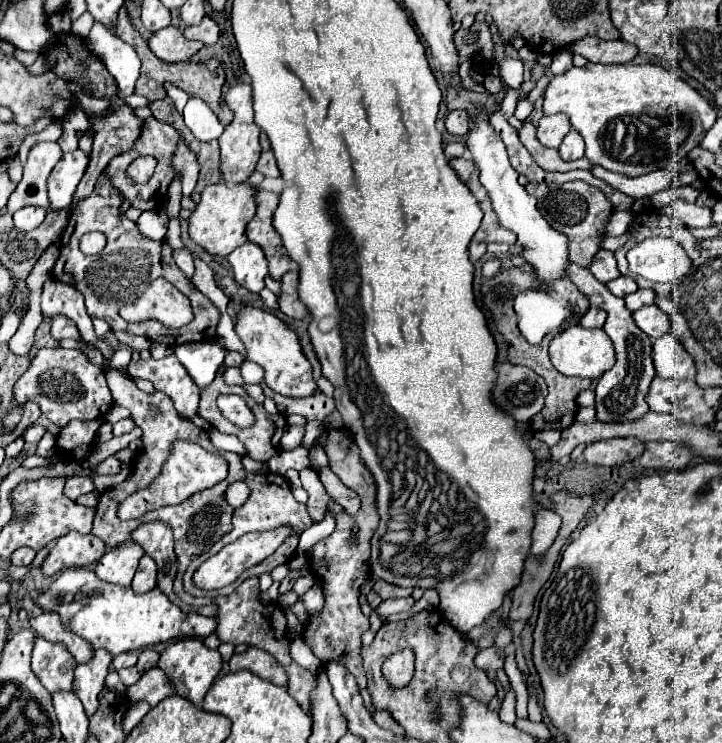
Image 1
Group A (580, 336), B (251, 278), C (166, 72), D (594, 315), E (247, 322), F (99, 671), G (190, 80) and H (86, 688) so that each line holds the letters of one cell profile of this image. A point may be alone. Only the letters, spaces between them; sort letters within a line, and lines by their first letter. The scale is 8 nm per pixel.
A
B
C G
D
E
F H

